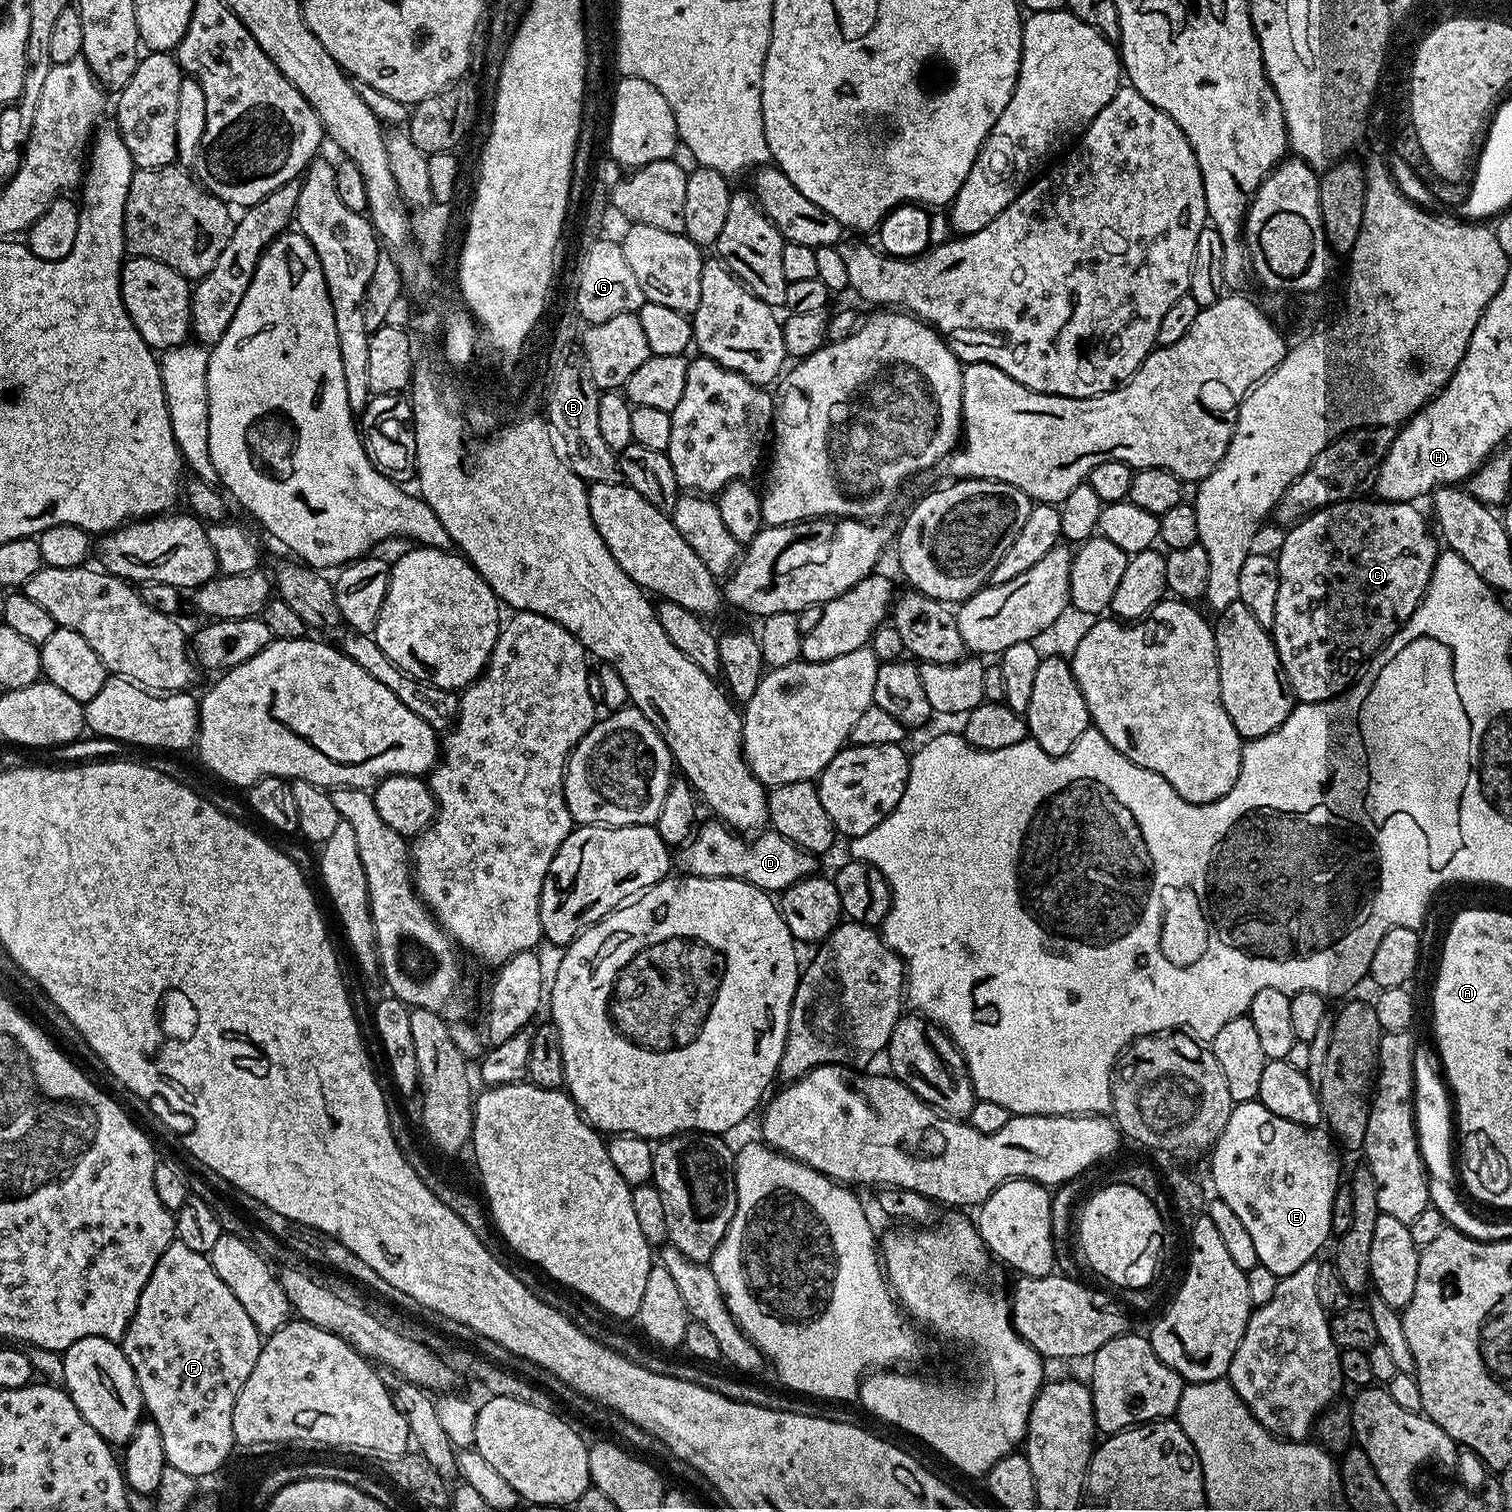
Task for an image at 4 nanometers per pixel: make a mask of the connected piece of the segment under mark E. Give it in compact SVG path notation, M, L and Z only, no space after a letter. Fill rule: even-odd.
M1249 1102L1233 1107L1222 1134L1211 1149L1215 1195L1238 1214L1242 1226L1246 1226L1254 1241L1257 1261L1278 1278L1294 1274L1298 1266L1313 1263L1317 1259L1316 1251L1327 1242L1328 1236L1333 1235L1334 1194L1342 1184L1335 1147L1337 1145L1327 1131L1278 1118L1278 1114L1266 1110L1264 1104Z

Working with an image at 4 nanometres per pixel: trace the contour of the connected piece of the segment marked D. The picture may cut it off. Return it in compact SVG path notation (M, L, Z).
M723 822L715 823L701 823L691 839L679 849L681 852L680 856L678 852L678 868L680 864L681 873L706 878L745 880L747 884L752 884L763 892L779 894L794 882L805 880L817 871L817 857L805 848L799 848L782 834L764 830L755 838L748 839Z

